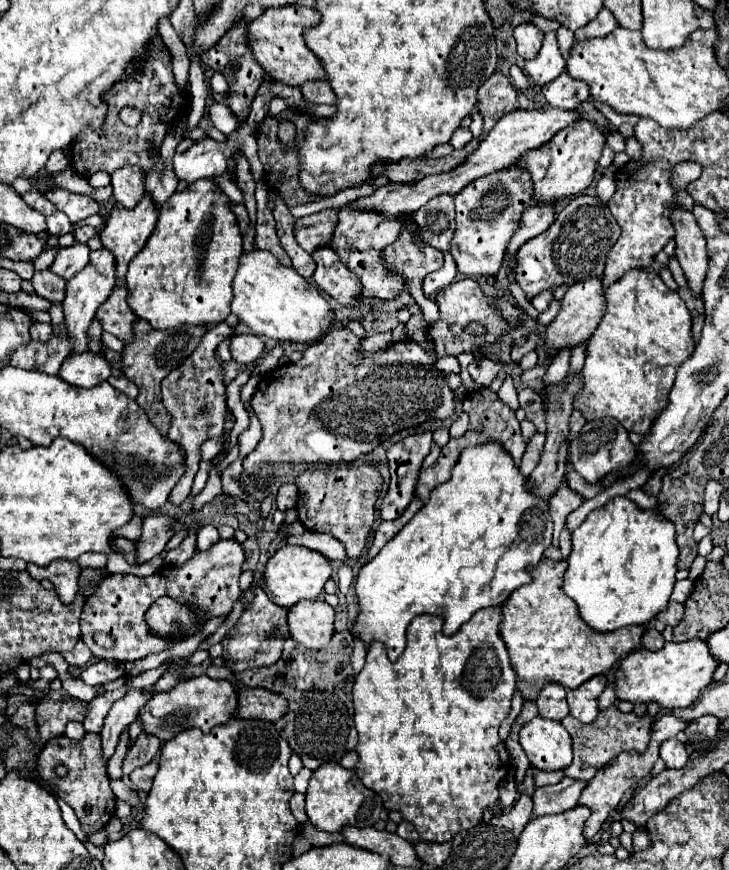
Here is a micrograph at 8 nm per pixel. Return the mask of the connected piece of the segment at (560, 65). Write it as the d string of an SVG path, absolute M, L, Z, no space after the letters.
M548 32L546 38L544 38L544 44L542 44L542 50L538 52L538 56L532 58L532 60L528 60L524 64L524 74L534 84L544 86L550 80L554 80L560 72L564 72L564 68L566 68L566 62L560 56L556 34L554 32Z

